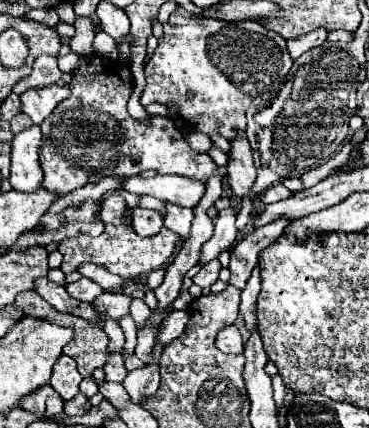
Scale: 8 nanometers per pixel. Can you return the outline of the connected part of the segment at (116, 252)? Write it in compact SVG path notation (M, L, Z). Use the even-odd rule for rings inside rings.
M110 195L106 199L106 211L100 213L104 225L106 225L106 231L96 237L96 239L90 239L88 235L78 235L78 237L72 237L72 239L64 239L60 241L60 247L58 251L62 253L64 261L62 261L62 271L64 273L72 273L78 269L80 263L84 261L92 261L104 269L108 269L110 273L116 273L120 277L134 277L134 275L142 275L142 273L150 273L154 269L160 269L162 265L166 265L166 261L174 255L176 251L176 243L178 243L178 235L174 231L165 226L162 227L162 231L154 237L140 237L132 231L132 227L124 227L124 197L120 195Z

